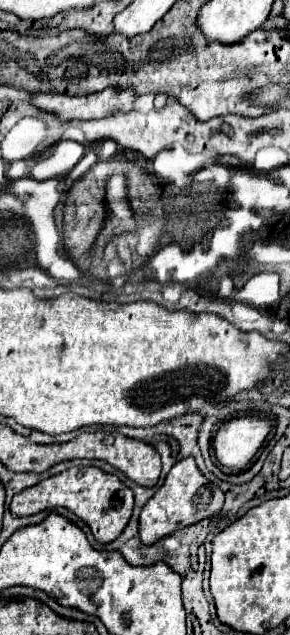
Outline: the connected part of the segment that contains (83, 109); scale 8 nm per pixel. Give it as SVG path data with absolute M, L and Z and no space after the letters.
M106 88L102 92L94 92L88 96L62 96L52 92L34 92L34 104L42 110L56 112L62 120L90 120L90 118L104 118L118 110L132 110L132 102L136 92L130 90L116 90Z

